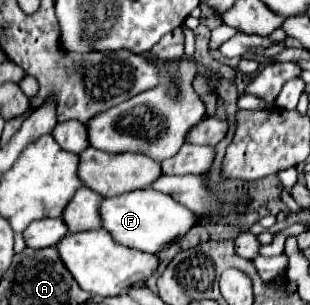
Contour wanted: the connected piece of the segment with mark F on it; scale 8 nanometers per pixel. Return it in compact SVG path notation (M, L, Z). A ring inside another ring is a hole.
M150 187L104 199L100 215L104 221L104 229L110 231L110 235L118 243L146 253L160 253L168 249L178 239L182 239L192 227L198 225L198 217L190 209L174 201L174 197Z

